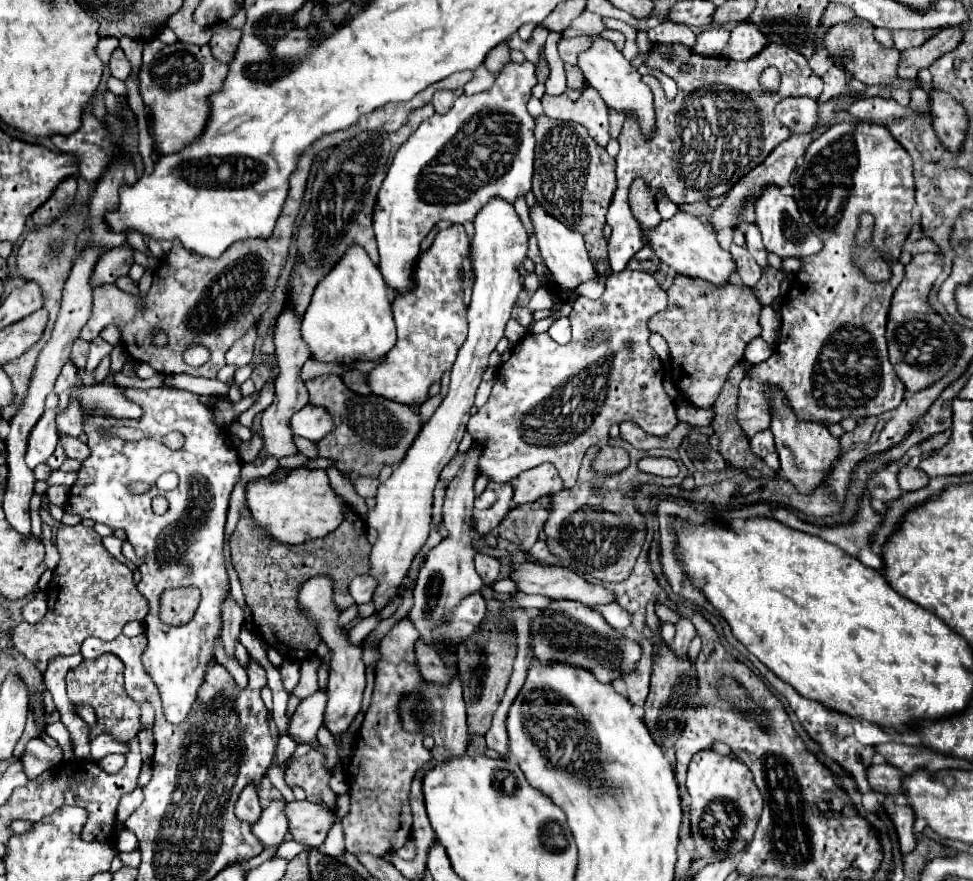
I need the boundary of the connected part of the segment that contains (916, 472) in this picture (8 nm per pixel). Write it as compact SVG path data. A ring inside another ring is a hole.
M905 464L899 474L897 474L897 480L899 480L899 486L901 490L917 490L917 488L923 488L929 480L929 476L921 470L921 468L913 468L909 464Z

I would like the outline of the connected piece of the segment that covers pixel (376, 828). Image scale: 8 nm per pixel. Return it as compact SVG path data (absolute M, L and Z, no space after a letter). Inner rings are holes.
M401 618L379 642L379 662L375 668L371 704L357 736L355 754L349 760L350 811L343 818L343 830L345 848L351 854L369 852L373 856L385 856L387 852L399 850L411 836L409 786L421 764L431 760L431 752L423 746L423 738L419 738L419 734L407 734L401 728L397 704L407 690L415 690L415 686L423 682L413 656L413 644L417 638L419 634L415 634L409 618Z

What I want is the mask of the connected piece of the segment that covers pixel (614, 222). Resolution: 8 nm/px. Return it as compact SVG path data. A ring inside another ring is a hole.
M675 42L669 46L671 58L651 50L645 58L645 66L659 68L671 76L679 88L677 98L669 102L663 94L653 96L655 130L651 138L641 132L639 122L631 116L625 118L619 136L621 150L617 154L617 190L607 212L607 224L613 230L609 238L609 266L613 272L623 272L627 262L643 248L641 226L627 204L627 188L635 178L641 176L655 192L665 188L667 196L677 206L721 196L729 192L731 186L735 186L735 182L739 182L739 178L743 178L749 170L759 166L759 162L763 162L779 142L791 136L791 132L773 116L777 102L791 96L809 96L817 100L823 90L823 80L815 76L805 56L775 42L767 44L759 54L743 62L723 58L723 68L719 60L695 54L695 50L685 44ZM681 62L691 62L693 70L689 74L681 74ZM765 66L775 66L781 72L781 86L775 94L767 94L759 86L759 74Z

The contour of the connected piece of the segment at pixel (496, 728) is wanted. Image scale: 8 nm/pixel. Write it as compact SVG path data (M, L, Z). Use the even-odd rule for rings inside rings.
M509 686L505 698L501 700L501 704L499 704L499 708L497 708L497 712L493 716L493 724L491 724L489 732L485 734L487 746L493 748L493 750L497 750L499 754L507 754L507 750L509 750L509 746L507 746L507 730L505 730L505 718L507 718L507 710L509 710L509 706L513 702L515 690L517 688Z

